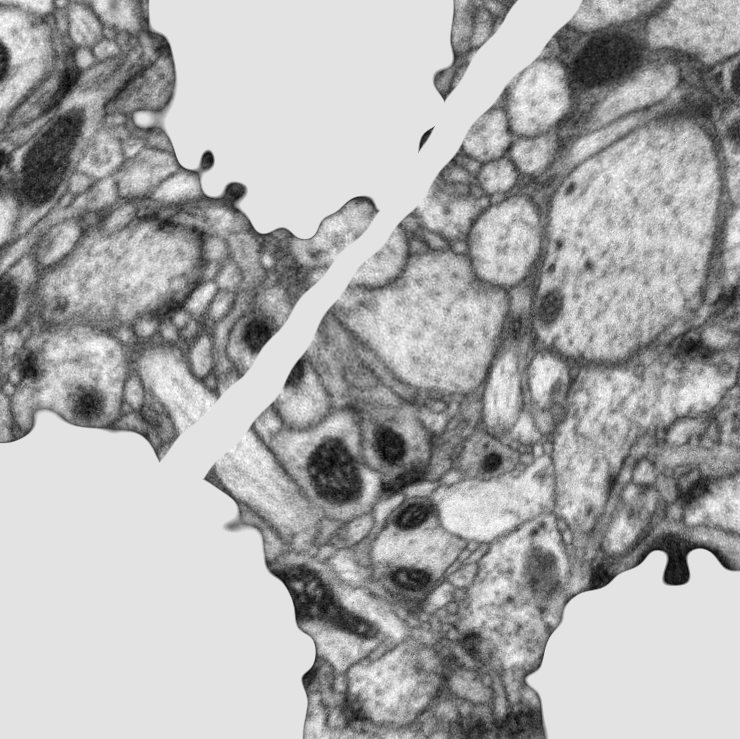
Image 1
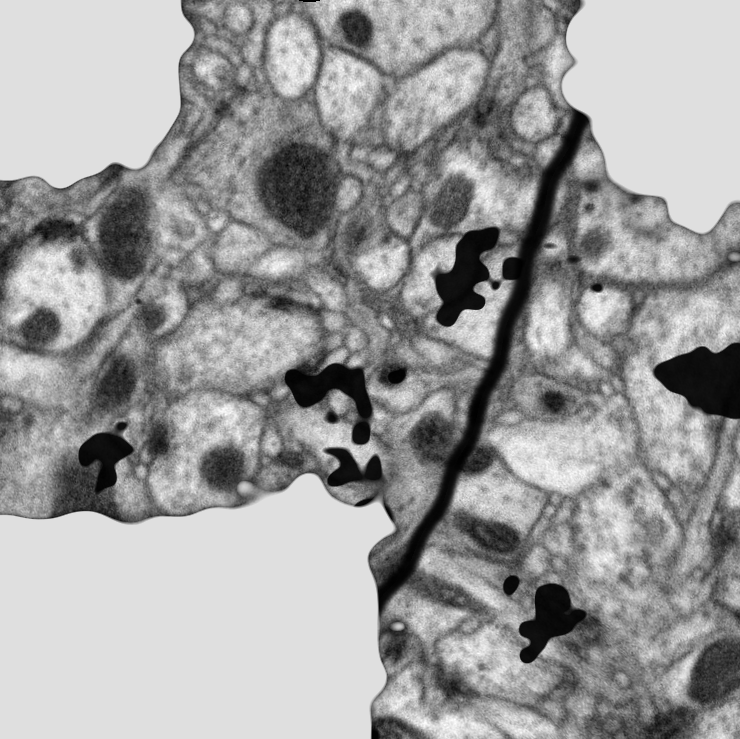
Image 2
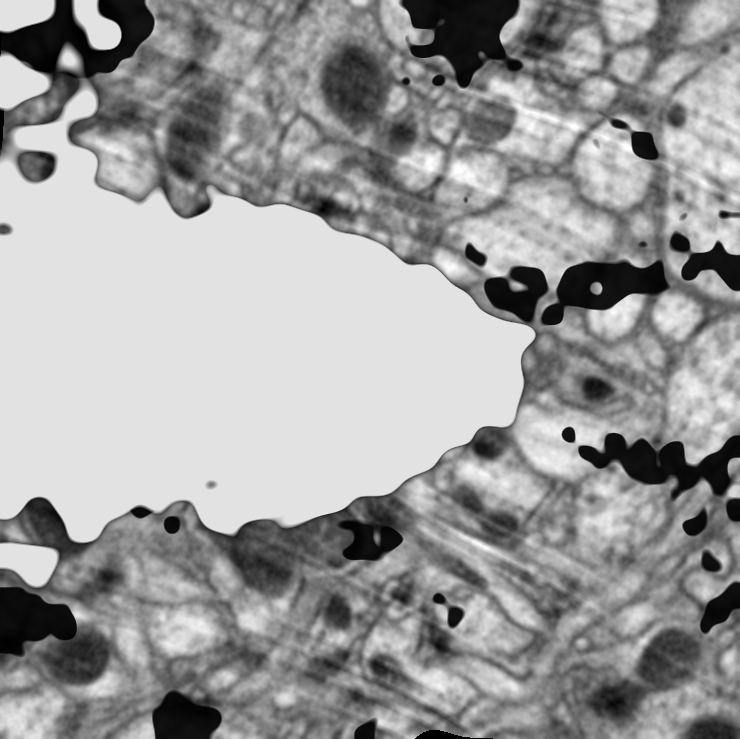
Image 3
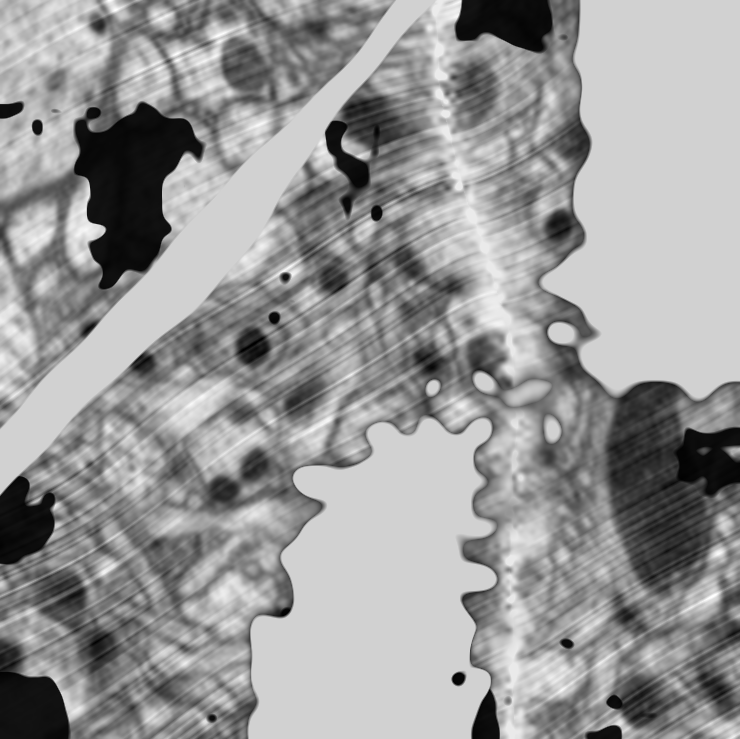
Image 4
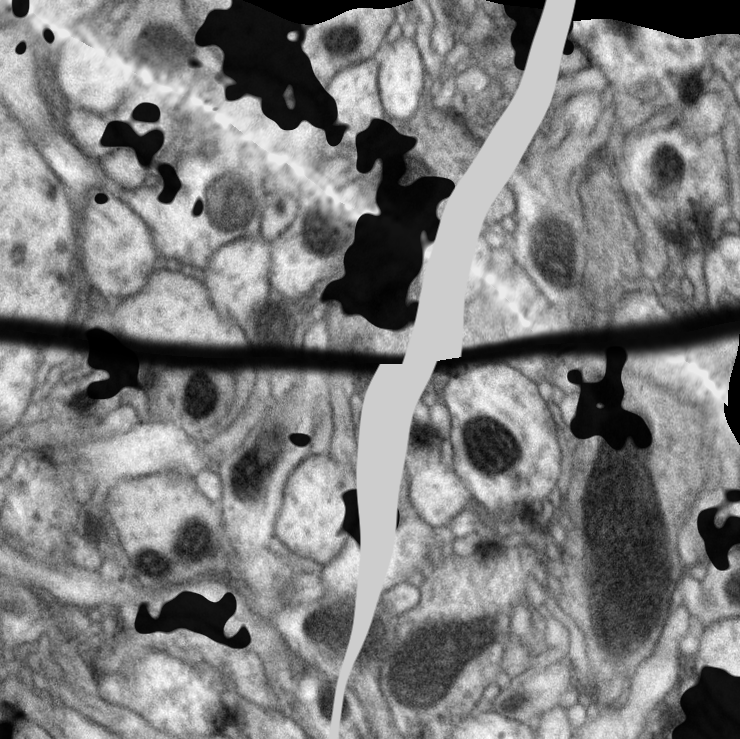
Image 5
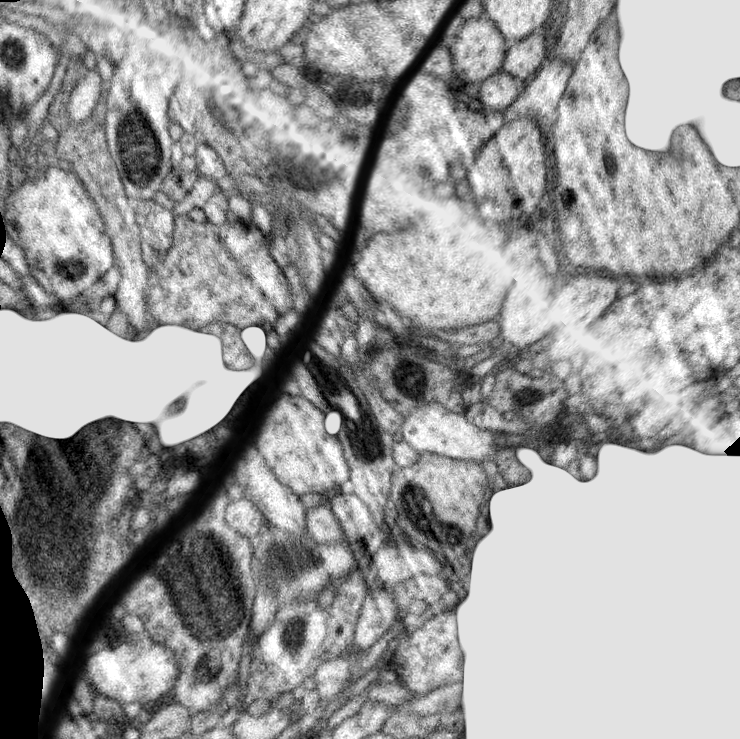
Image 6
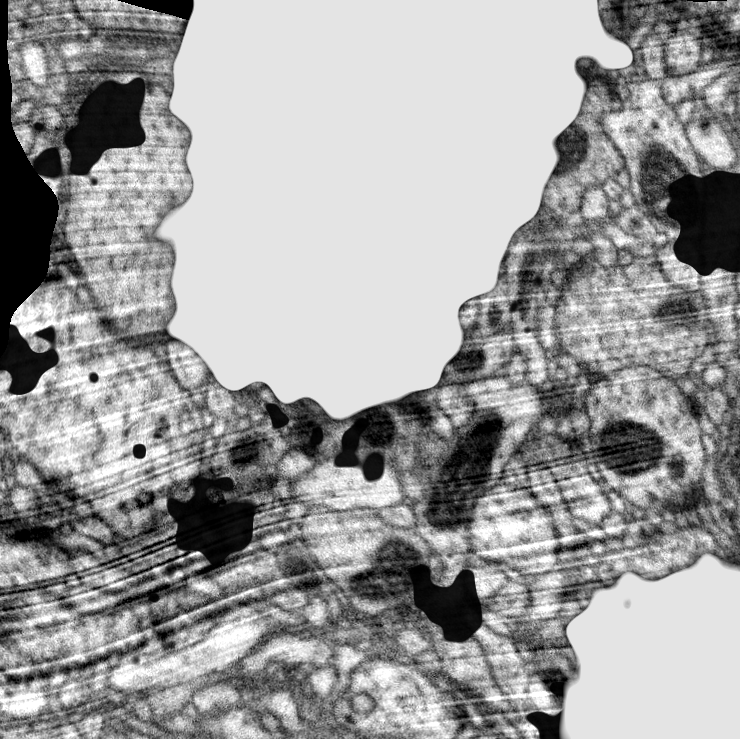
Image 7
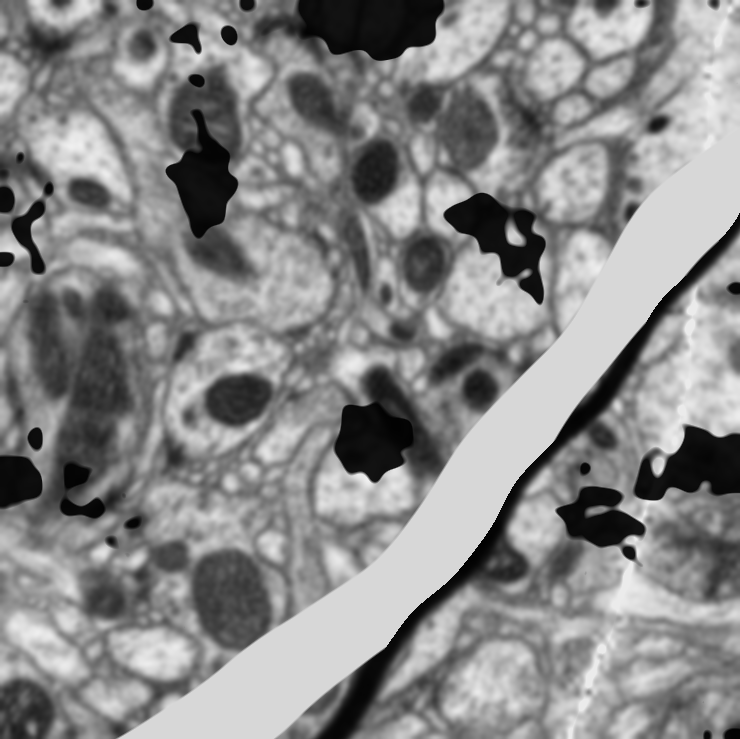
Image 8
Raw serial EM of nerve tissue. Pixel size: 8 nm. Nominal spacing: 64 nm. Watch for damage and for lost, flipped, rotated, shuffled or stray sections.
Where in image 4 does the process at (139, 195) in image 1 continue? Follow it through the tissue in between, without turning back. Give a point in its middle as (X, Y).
(491, 149)

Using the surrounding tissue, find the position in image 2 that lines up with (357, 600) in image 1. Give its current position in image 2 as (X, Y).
(434, 559)

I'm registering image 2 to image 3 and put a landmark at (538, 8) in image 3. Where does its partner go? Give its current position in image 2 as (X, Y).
(483, 72)

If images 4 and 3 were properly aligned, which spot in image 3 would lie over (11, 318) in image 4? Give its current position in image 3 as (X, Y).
(685, 383)

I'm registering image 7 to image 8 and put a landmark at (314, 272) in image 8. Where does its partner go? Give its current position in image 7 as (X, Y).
(584, 299)

